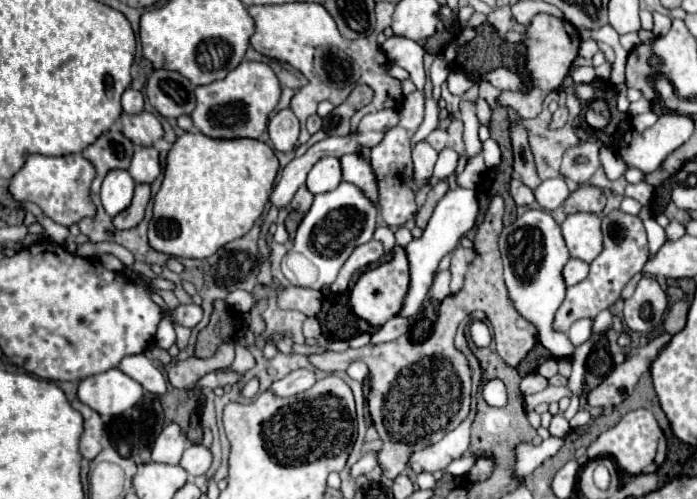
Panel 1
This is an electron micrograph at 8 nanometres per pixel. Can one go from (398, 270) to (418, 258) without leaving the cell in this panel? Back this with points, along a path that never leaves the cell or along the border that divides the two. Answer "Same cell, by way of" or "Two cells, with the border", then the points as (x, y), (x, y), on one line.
Two cells, with the border (398, 316), (403, 308), (410, 285), (409, 264), (404, 248)

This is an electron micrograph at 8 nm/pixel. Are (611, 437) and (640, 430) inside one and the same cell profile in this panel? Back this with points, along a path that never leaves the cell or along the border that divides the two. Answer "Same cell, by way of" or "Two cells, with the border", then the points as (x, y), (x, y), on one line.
Same cell, by way of (630, 430)

